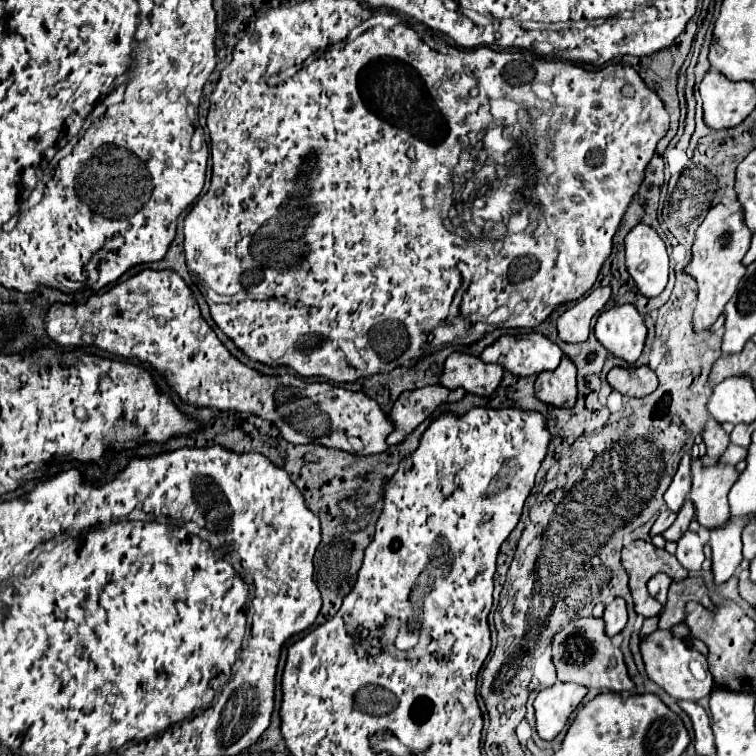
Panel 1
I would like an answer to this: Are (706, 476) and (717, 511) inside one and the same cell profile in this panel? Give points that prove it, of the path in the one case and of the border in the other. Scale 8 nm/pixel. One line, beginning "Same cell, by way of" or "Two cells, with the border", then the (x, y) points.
Same cell, by way of (711, 506)

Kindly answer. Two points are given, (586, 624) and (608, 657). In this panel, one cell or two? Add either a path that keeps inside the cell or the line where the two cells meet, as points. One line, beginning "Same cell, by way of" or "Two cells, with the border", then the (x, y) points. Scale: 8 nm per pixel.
Same cell, by way of (602, 640)

